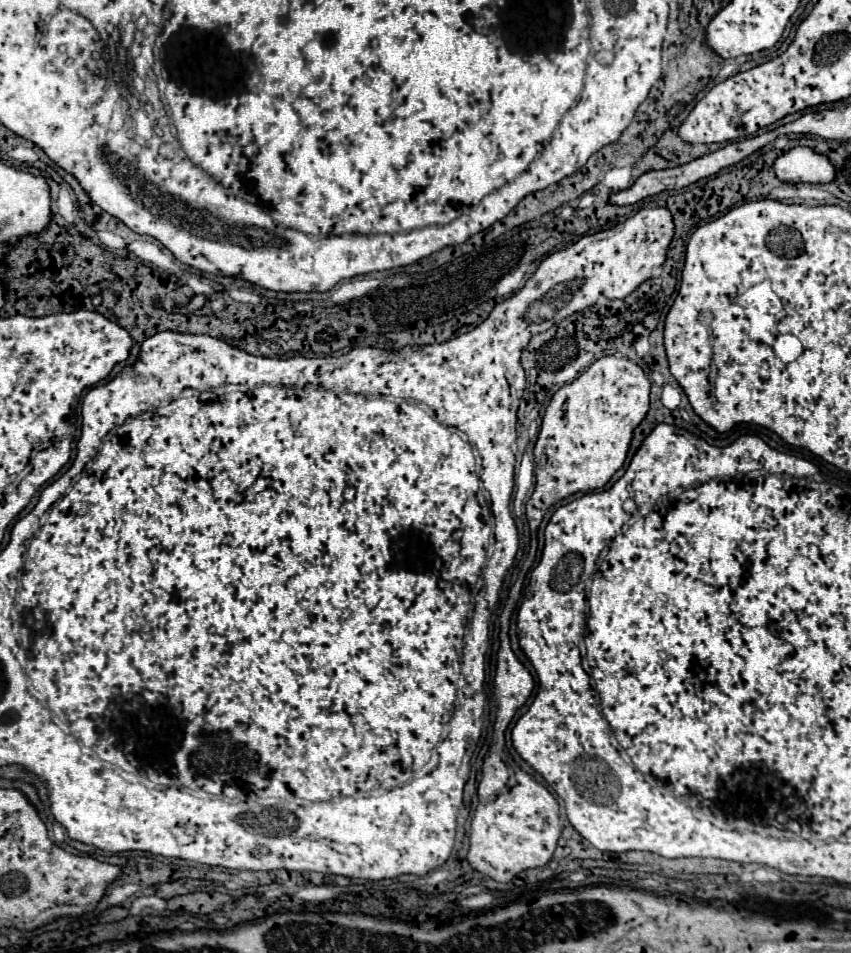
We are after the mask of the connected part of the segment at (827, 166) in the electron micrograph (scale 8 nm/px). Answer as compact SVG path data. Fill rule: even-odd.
M794 147L776 159L774 171L786 183L830 183L834 167L826 155L814 153L810 147Z

